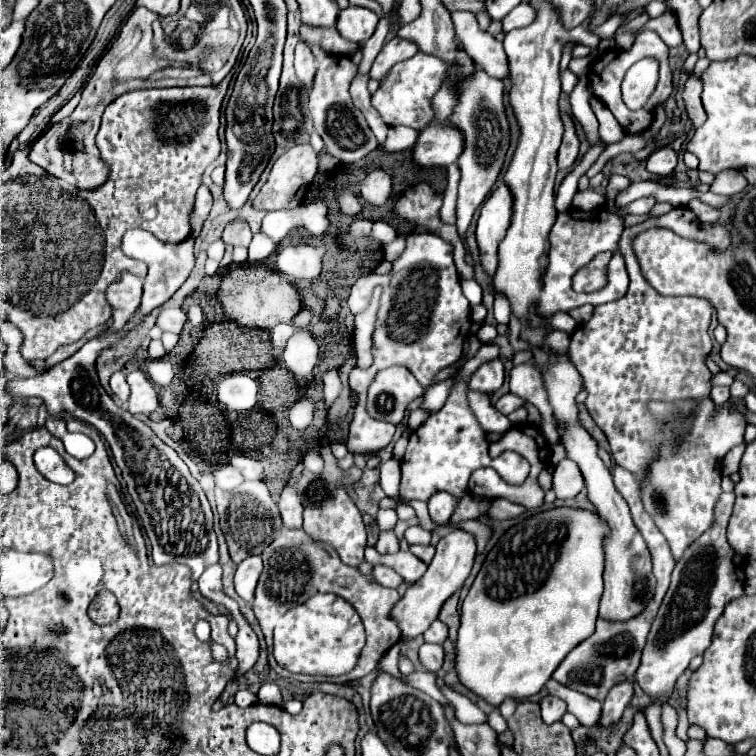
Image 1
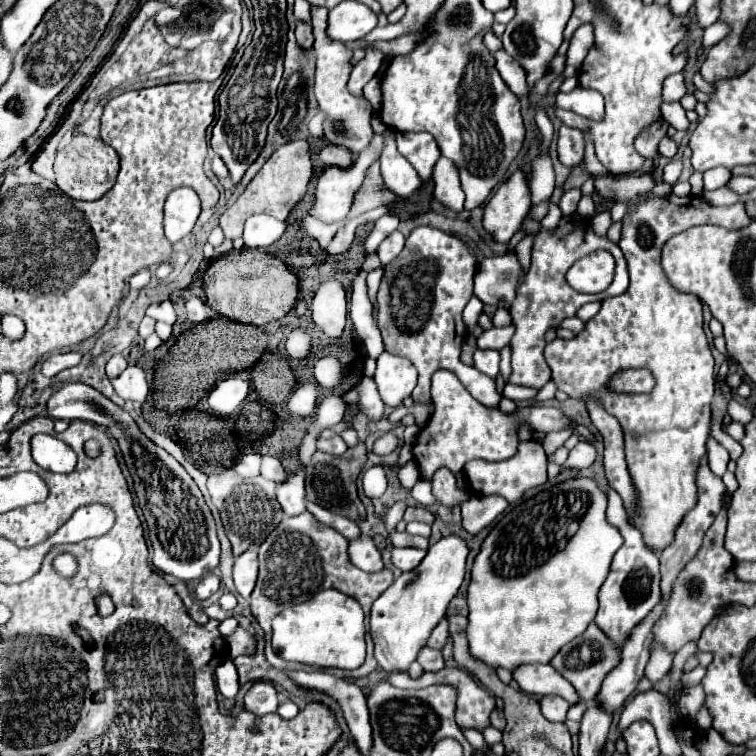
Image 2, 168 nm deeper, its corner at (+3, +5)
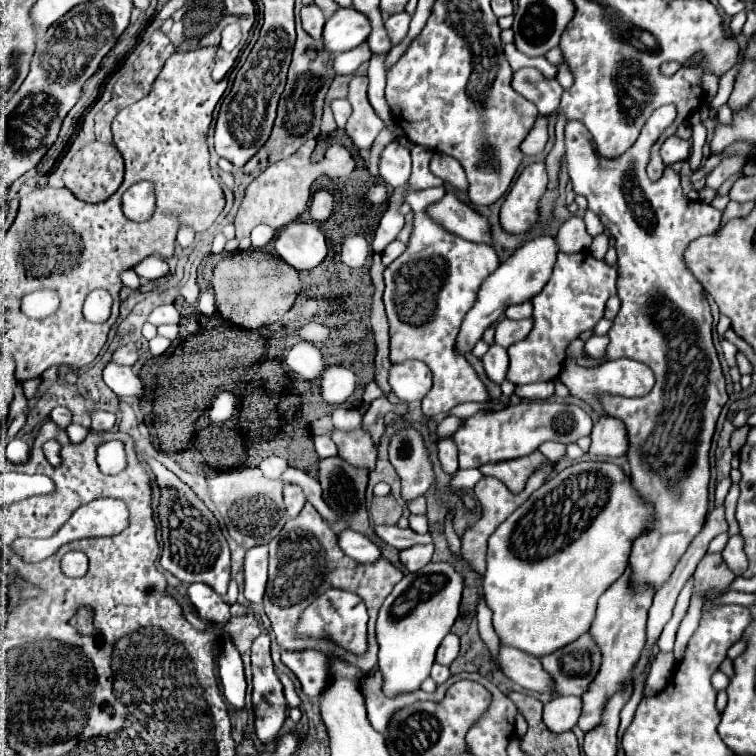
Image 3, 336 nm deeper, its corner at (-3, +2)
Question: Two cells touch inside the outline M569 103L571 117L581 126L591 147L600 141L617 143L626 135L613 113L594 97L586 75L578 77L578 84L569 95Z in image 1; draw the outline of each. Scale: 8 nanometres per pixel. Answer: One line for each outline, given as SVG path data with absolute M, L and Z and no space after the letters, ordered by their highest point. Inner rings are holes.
M586 75L578 77L578 84L575 85L575 89L569 95L571 117L575 123L581 126L587 142L592 147L600 142L600 134L597 117L590 108L590 97L594 97L594 94L592 94Z
M590 97L589 102L590 108L592 108L592 112L594 112L597 117L599 124L598 132L600 134L600 141L606 144L612 144L613 142L617 143L619 140L621 141L626 133L622 131L613 113L596 97Z

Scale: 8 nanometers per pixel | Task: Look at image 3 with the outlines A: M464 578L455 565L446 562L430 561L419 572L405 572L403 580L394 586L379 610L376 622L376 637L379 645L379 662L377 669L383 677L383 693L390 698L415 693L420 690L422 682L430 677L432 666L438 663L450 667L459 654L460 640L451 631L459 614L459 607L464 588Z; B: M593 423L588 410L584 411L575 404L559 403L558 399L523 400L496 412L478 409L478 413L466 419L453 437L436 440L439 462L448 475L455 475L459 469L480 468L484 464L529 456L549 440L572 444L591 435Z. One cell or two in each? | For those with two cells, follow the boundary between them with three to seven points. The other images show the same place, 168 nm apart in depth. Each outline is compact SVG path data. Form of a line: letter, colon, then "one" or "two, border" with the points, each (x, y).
A: two, border (451, 631), (439, 643), (434, 654), (435, 662)
B: two, border (453, 437), (453, 442), (458, 452), (459, 468)

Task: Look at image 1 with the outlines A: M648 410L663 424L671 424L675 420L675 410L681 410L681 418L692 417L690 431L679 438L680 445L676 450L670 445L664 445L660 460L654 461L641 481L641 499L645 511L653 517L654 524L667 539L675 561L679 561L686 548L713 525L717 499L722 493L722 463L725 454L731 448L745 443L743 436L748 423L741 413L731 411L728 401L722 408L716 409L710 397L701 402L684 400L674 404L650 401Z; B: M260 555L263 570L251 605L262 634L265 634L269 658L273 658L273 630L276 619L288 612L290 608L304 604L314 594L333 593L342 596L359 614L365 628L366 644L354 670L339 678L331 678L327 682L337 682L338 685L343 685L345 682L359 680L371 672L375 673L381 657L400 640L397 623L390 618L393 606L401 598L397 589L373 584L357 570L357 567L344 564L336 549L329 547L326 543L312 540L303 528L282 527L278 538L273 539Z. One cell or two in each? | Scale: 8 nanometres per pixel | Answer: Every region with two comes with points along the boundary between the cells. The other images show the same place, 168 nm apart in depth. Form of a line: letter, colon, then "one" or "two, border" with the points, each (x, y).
A: one
B: one

